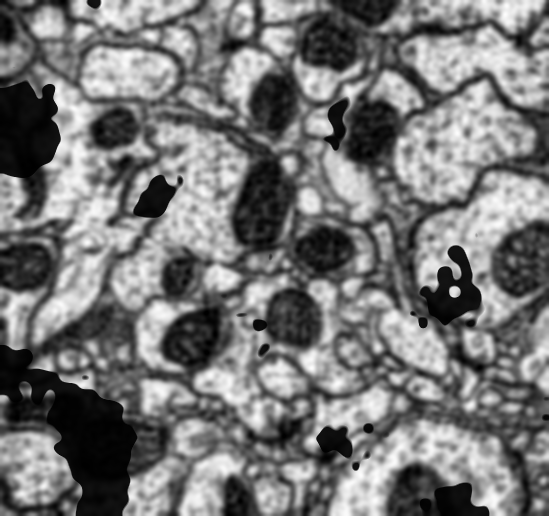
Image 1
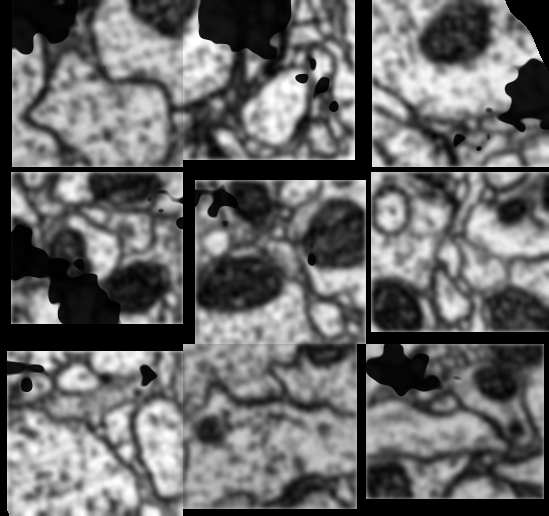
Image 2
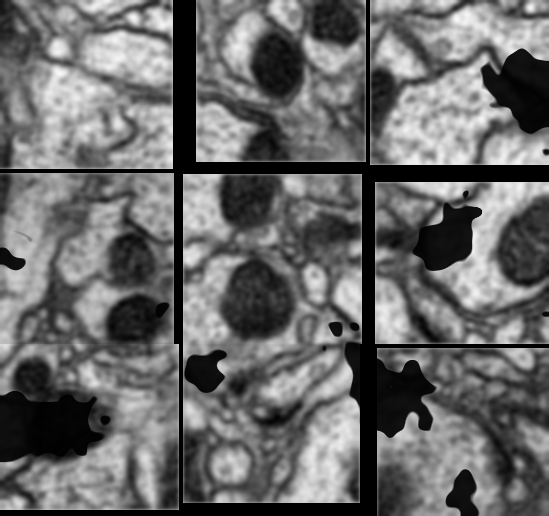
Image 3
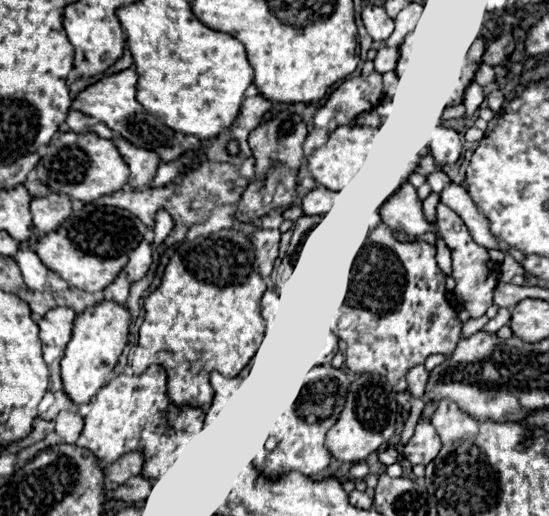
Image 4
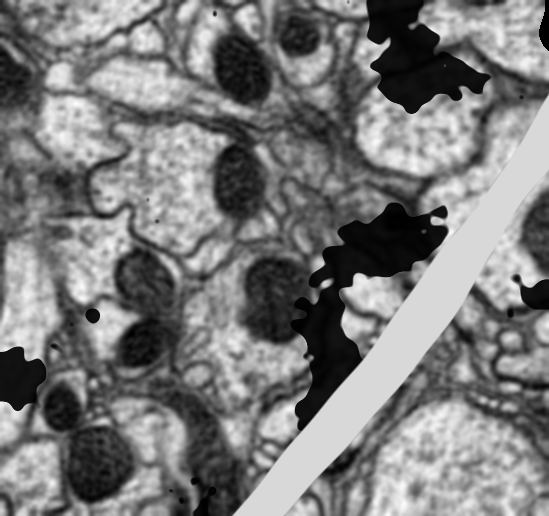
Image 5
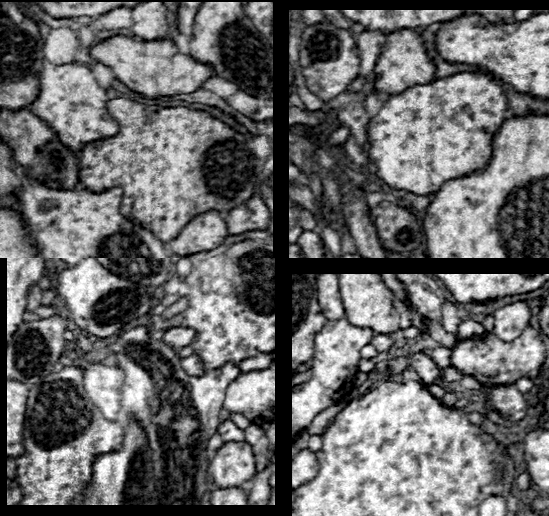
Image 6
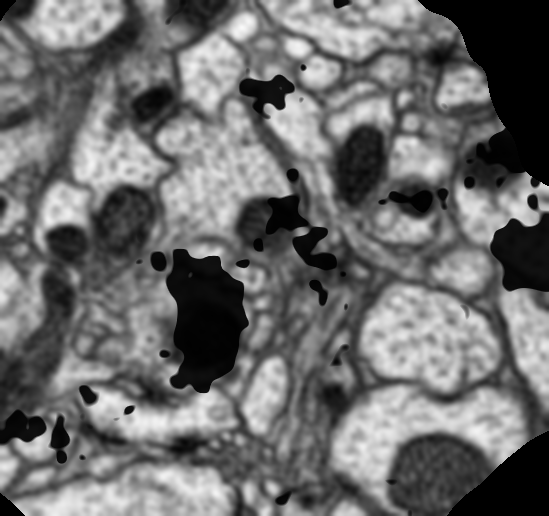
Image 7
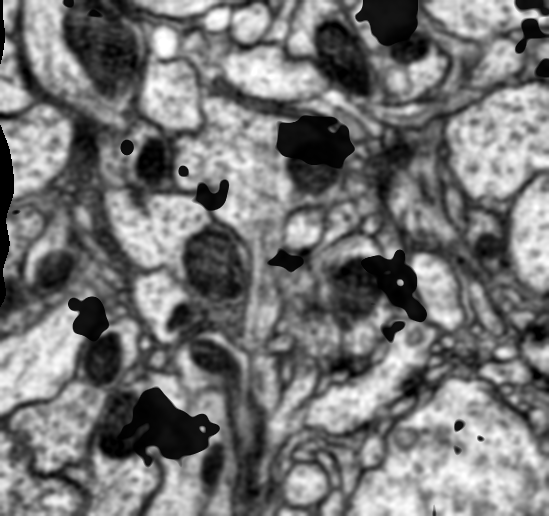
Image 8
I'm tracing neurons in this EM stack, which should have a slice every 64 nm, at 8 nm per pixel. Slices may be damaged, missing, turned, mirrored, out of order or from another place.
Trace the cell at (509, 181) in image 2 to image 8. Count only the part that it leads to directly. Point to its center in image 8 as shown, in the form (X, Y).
(308, 484)

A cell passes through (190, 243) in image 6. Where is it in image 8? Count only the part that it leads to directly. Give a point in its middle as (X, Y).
(306, 229)

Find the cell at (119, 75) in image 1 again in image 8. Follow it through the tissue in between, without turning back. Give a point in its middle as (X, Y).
(266, 72)

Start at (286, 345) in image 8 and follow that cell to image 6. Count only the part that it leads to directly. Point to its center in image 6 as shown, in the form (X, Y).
(178, 337)

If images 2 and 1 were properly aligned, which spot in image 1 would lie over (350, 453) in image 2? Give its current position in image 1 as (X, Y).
(72, 255)

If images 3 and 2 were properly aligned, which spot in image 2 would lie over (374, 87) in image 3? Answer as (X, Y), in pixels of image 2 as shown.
(108, 187)

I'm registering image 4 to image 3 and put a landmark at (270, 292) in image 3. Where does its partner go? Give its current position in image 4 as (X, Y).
(364, 270)

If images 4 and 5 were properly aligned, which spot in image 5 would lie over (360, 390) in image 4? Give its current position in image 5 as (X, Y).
(163, 319)

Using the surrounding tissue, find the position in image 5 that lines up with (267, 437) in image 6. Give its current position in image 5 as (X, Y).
(332, 488)

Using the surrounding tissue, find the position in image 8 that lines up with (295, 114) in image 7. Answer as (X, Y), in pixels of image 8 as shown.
(261, 68)

